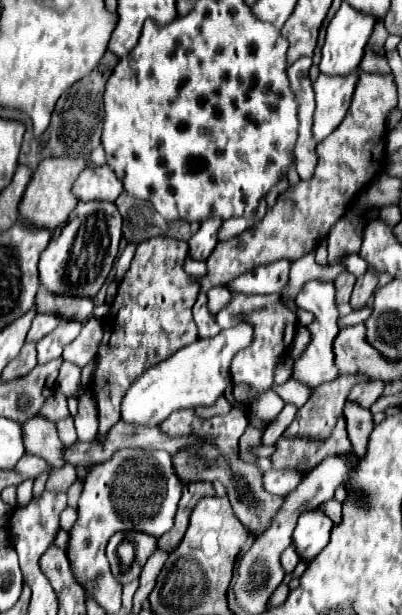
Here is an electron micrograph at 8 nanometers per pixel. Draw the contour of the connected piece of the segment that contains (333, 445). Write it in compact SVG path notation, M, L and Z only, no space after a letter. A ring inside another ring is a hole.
M341 416L333 428L333 434L327 440L301 440L301 438L279 438L279 444L275 444L275 456L271 458L275 470L299 470L303 474L309 474L317 464L321 464L329 456L349 456L355 458L355 452L351 448L347 430L345 430L345 418Z

